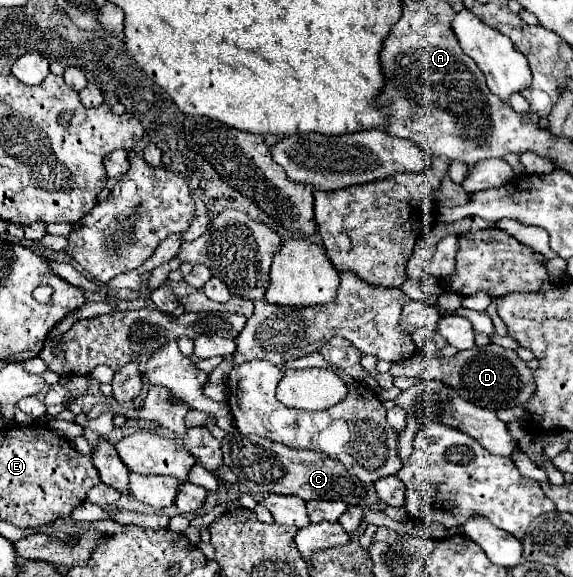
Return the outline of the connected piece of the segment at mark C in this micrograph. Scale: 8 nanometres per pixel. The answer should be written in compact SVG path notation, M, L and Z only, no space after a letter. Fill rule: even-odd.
M226 434L222 440L224 464L236 474L238 482L246 486L252 494L292 494L302 500L348 500L348 504L362 504L362 490L374 490L372 484L364 484L358 478L344 478L344 464L338 460L306 450L288 448L278 442L270 442L256 434ZM348 488L348 494L346 490Z

